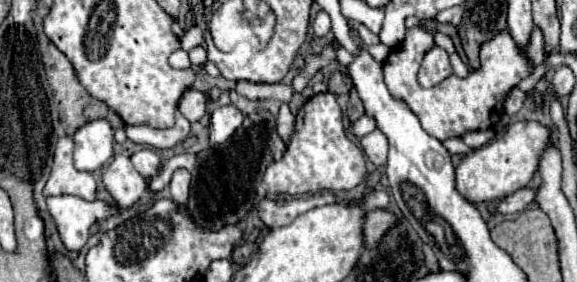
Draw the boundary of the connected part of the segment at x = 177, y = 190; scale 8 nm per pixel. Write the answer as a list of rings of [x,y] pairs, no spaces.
[[[180,168],[172,174],[172,180],[170,180],[170,196],[174,202],[178,204],[186,204],[188,200],[188,190],[190,190],[190,172]]]

